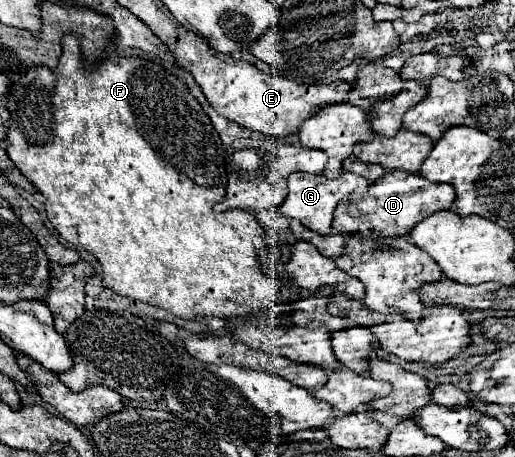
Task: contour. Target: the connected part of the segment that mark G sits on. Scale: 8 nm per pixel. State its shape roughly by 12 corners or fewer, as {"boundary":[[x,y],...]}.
{"boundary":[[293,173],[279,211],[319,235],[331,233],[333,209],[369,187],[361,175],[337,179]]}

